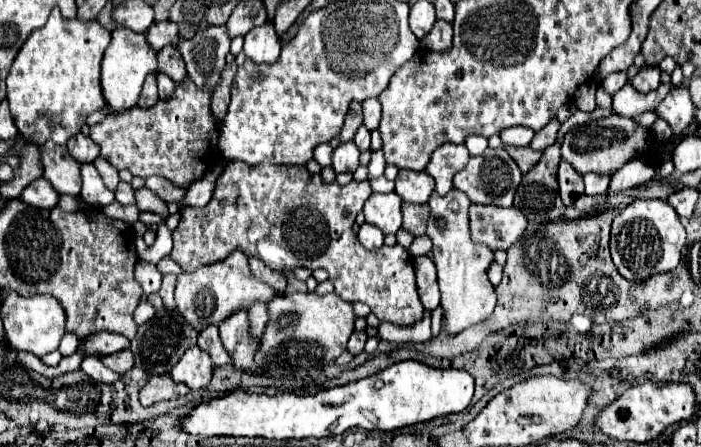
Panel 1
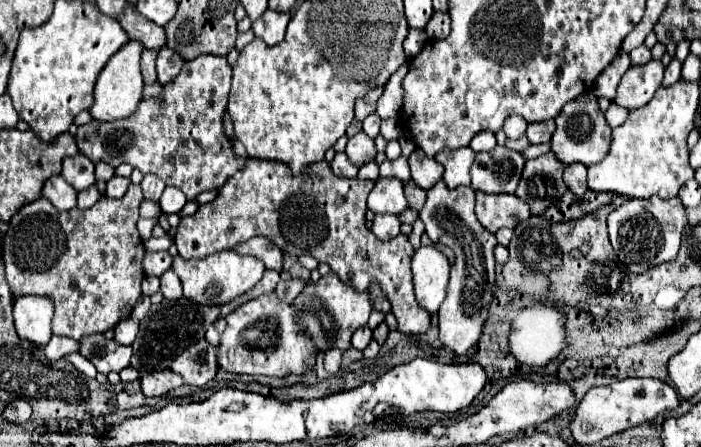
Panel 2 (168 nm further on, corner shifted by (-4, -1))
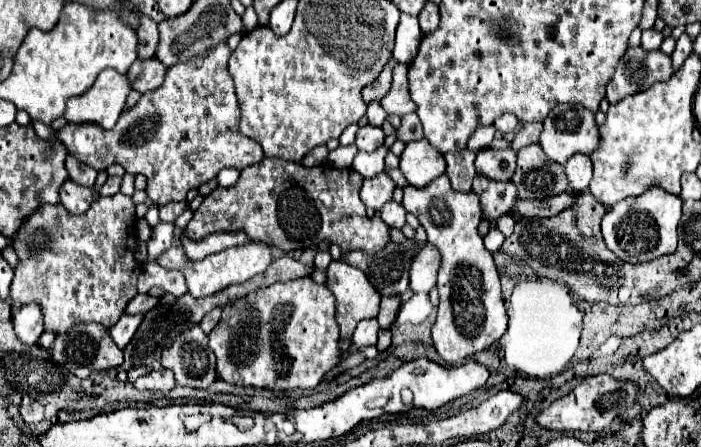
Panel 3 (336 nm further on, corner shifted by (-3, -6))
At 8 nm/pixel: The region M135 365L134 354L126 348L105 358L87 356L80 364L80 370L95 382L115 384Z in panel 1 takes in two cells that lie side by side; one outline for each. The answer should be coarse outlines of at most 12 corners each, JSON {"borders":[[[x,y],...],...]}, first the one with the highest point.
{"borders":[[[126,348],[102,361],[106,368],[123,376],[135,365],[134,354]],[[87,356],[80,370],[95,382],[115,384],[123,377],[98,356]]]}

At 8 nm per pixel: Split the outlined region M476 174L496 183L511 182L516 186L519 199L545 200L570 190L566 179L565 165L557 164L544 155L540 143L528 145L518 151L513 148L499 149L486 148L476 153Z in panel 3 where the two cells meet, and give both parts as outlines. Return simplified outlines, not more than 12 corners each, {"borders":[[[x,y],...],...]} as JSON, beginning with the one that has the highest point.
{"borders":[[[540,143],[517,151],[511,181],[519,199],[570,190],[565,165]],[[486,148],[476,153],[476,174],[511,182],[517,151]]]}

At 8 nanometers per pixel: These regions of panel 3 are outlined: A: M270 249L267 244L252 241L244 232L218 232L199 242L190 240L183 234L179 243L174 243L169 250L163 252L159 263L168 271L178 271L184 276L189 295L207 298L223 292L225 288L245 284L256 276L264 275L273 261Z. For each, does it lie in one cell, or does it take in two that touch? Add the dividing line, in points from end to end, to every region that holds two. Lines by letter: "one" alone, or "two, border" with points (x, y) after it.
A: two, border (253, 242), (242, 246), (228, 247), (196, 260), (190, 259), (178, 243)

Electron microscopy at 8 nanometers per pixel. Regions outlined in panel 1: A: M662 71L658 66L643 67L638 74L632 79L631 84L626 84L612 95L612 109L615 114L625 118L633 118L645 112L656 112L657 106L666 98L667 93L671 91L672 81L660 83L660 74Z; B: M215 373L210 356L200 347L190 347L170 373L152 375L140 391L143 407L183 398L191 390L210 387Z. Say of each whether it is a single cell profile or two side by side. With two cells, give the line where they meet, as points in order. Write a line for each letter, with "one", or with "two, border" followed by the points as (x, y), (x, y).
A: two, border (660, 83), (646, 93), (639, 92), (630, 85)
B: two, border (170, 373), (169, 376), (174, 381), (185, 383), (190, 388)

